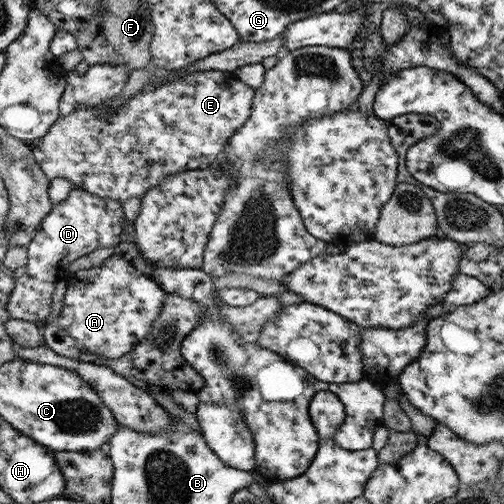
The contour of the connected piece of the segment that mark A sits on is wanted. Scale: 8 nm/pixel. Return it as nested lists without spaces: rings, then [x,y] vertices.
[[[111,255],[100,266],[74,274],[55,323],[72,335],[83,351],[117,359],[131,353],[149,336],[162,312],[166,291],[121,255]]]

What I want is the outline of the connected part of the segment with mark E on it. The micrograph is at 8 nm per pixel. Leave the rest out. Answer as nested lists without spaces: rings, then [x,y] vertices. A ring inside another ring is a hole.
[[[209,70],[193,72],[183,77],[168,79],[154,87],[145,84],[134,97],[110,110],[112,102],[100,107],[80,105],[68,116],[60,116],[51,126],[40,146],[31,146],[36,163],[48,178],[64,178],[74,183],[75,189],[87,190],[100,198],[126,202],[142,198],[147,192],[164,183],[168,175],[201,172],[214,164],[225,151],[229,138],[250,120],[255,88],[248,86],[233,71]]]

